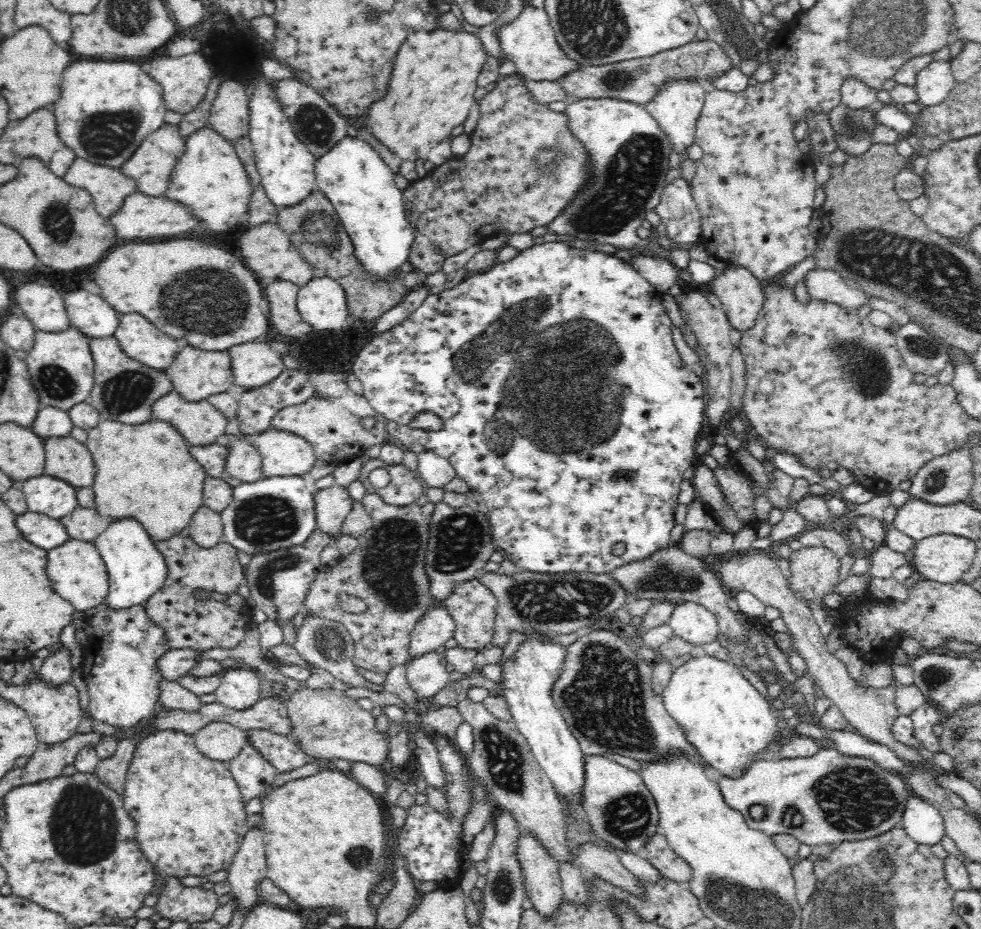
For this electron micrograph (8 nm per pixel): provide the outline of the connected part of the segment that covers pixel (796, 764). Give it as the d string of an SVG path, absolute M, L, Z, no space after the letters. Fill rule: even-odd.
M822 748L814 756L804 758L759 758L737 776L728 778L722 774L718 785L726 804L740 811L750 828L770 836L791 834L808 846L880 836L900 825L908 796L911 796L899 774L882 769L872 759L844 755L834 748Z

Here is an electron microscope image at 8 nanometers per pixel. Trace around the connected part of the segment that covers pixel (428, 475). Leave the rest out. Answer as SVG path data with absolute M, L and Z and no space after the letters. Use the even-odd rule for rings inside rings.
M425 450L418 454L416 470L426 487L442 488L455 476L455 469L446 458L437 456L434 452Z

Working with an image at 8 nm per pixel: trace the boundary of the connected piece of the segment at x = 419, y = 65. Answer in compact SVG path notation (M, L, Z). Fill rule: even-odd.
M421 28L408 34L406 40L398 48L394 66L388 68L388 70L392 70L388 94L384 96L384 100L372 104L372 108L370 108L368 124L374 132L374 136L384 146L392 148L392 152L400 156L402 160L426 159L426 154L431 148L440 144L456 126L460 126L466 120L475 101L476 80L478 80L485 62L485 47L477 35L470 34L468 31L442 28L426 31Z

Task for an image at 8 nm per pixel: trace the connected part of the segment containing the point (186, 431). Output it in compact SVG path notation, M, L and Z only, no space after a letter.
M176 391L153 404L153 419L176 428L193 446L217 443L226 434L228 419L206 400L187 402Z

